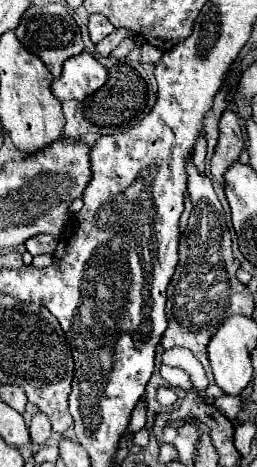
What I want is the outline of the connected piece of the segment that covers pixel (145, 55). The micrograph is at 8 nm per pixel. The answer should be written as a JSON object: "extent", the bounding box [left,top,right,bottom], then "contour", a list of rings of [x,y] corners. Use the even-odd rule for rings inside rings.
{"extent":[140,42,162,64],"contour":[[[144,42],[144,44],[140,46],[140,60],[142,60],[142,62],[156,64],[160,58],[162,58],[162,50],[158,50],[156,46],[152,46],[152,44],[148,44],[148,42]]]}

